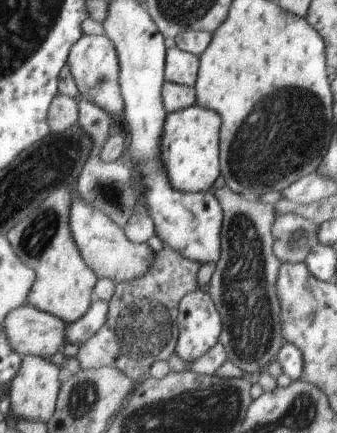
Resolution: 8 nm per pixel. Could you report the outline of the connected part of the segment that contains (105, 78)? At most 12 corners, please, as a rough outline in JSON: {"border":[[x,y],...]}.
{"border":[[85,34],[69,68],[79,93],[123,125],[119,54]]}

